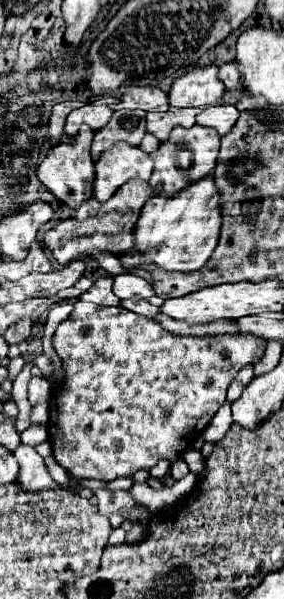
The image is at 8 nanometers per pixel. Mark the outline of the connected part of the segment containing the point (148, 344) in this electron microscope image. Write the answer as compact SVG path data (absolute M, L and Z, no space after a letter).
M74 302L74 310L72 314L60 322L60 326L56 328L56 334L52 338L54 350L62 362L62 370L64 370L64 384L52 392L50 396L50 422L48 422L48 442L52 446L52 456L54 460L68 472L70 476L70 490L72 492L80 492L80 482L82 480L104 480L104 482L112 482L116 478L122 476L132 476L142 468L152 468L156 466L160 460L172 460L180 454L184 454L188 448L192 448L200 428L204 432L204 428L212 422L214 414L218 412L218 408L226 402L226 390L232 384L232 380L236 378L236 374L248 366L248 364L256 364L266 350L266 340L260 340L256 336L248 336L248 334L226 334L226 336L206 336L206 338L190 338L190 336L176 336L170 334L166 330L162 330L162 326L152 320L152 318L144 318L144 316L136 316L130 310L122 308L122 306L100 306L94 302Z

